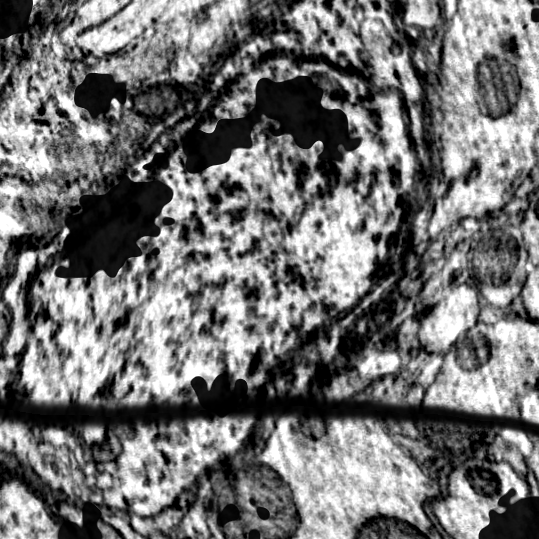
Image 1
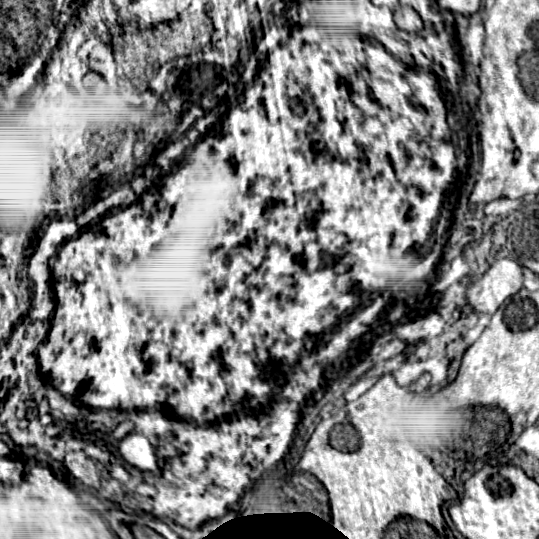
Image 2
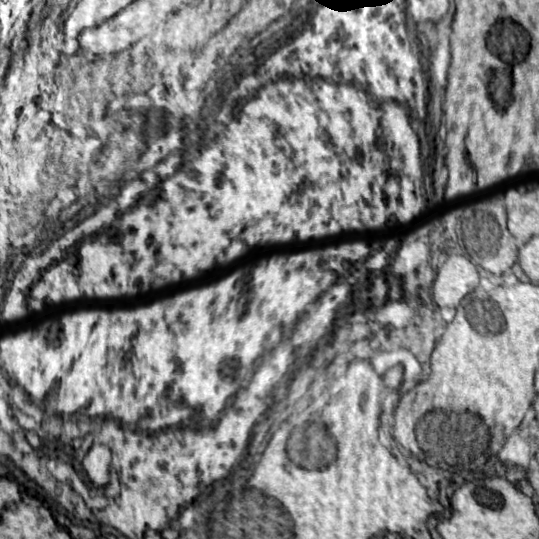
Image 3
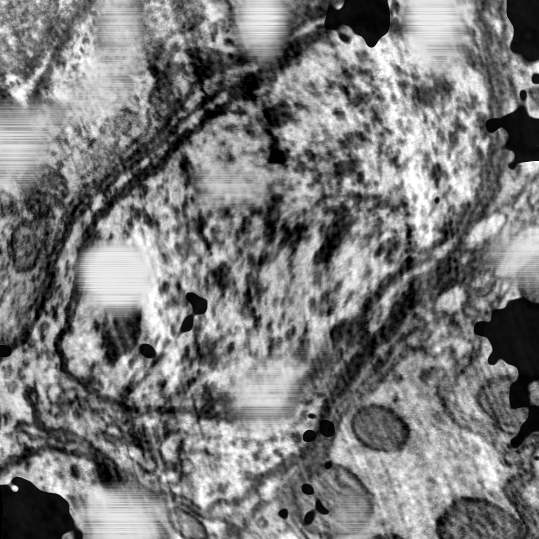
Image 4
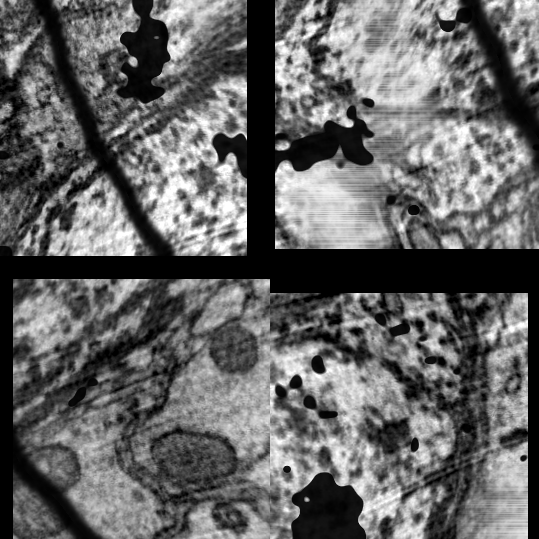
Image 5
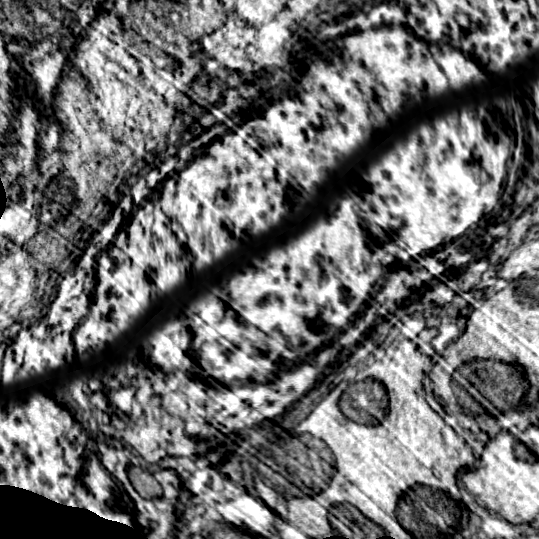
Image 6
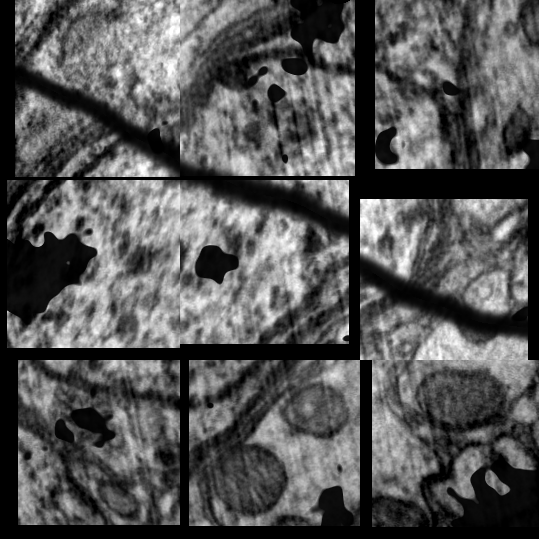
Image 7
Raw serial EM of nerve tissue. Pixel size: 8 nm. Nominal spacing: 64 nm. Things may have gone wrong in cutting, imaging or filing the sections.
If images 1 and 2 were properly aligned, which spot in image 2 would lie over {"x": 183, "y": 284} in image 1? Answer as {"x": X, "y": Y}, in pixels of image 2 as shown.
{"x": 208, "y": 271}

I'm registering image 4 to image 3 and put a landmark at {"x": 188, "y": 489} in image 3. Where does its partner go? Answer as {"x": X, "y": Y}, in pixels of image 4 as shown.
{"x": 266, "y": 464}

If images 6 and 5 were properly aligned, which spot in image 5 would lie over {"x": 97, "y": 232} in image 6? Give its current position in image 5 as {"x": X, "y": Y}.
{"x": 50, "y": 192}

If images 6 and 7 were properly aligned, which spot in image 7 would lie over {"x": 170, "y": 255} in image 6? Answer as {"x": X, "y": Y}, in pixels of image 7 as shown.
{"x": 101, "y": 205}

